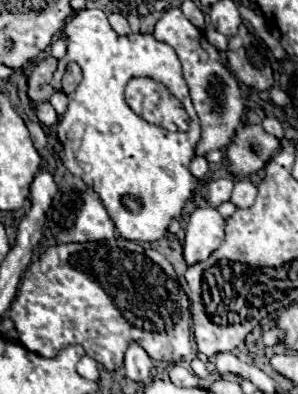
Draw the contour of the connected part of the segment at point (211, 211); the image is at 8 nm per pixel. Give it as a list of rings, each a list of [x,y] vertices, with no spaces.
[[[198,208],[186,226],[184,260],[188,266],[206,260],[224,242],[224,218],[216,208]]]

